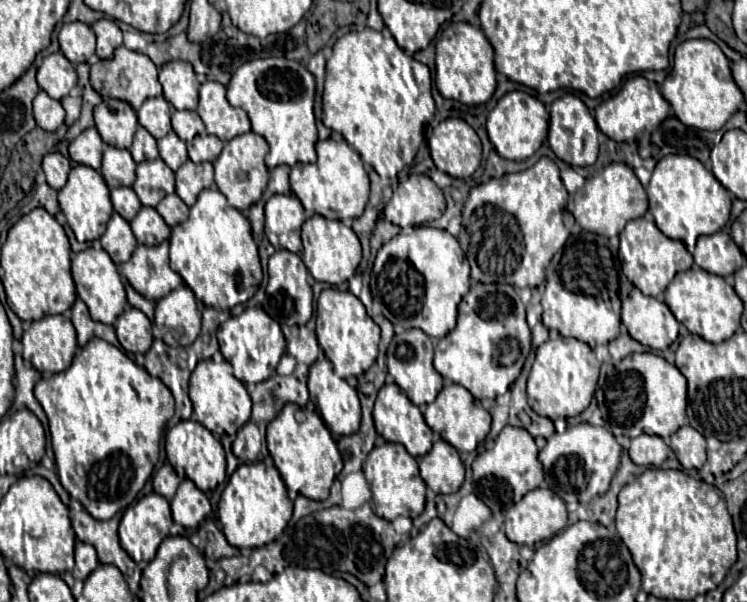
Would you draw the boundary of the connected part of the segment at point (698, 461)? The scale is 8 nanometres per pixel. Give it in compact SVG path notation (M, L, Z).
M681 426L669 440L669 446L671 450L675 452L677 460L681 462L683 468L691 470L701 470L701 466L705 464L707 460L707 442L705 438L691 426Z

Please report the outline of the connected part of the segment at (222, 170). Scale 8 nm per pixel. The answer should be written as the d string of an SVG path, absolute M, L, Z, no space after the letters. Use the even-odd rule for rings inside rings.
M247 132L247 134L241 134L241 136L225 142L223 152L213 162L213 166L215 166L215 184L225 194L227 202L233 208L247 210L247 208L251 208L253 204L259 202L259 198L261 198L261 194L267 186L267 178L269 178L267 166L263 162L267 152L269 152L269 146L267 146L265 138L255 134L255 132Z

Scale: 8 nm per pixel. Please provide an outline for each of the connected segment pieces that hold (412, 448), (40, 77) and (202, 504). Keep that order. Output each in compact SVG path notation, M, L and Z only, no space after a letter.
M385 384L379 390L379 396L377 396L375 408L373 408L373 420L375 420L377 432L387 442L403 444L411 456L425 456L433 444L433 430L425 424L419 408L405 396L405 392L397 384Z
M55 52L43 58L37 70L37 84L51 98L61 100L77 84L77 74L75 74L73 64L65 56L61 52Z
M185 478L171 500L173 520L185 528L197 528L209 512L211 512L211 504L207 496L191 480Z

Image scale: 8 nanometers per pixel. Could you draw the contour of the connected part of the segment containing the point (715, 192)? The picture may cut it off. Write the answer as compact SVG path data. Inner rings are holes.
M669 154L661 158L647 186L647 196L649 196L649 212L653 214L657 228L661 228L665 236L681 240L689 247L690 253L694 252L699 236L719 232L727 224L731 214L729 192L709 170L705 170L705 166L697 158L691 156ZM705 208L711 208L711 212L705 212Z

